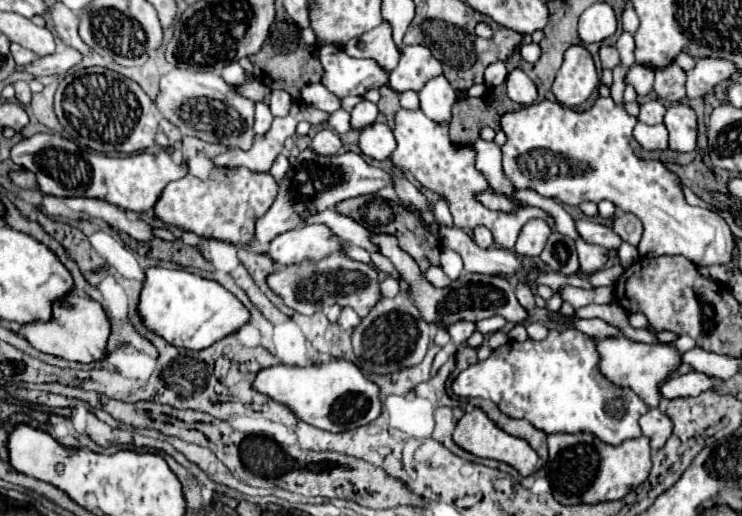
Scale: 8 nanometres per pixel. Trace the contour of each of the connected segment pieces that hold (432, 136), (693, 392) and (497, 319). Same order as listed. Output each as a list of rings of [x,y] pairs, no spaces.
[[[401,108],[395,116],[393,136],[397,140],[397,148],[391,154],[391,162],[403,172],[409,172],[413,178],[417,178],[425,188],[441,194],[451,208],[455,226],[463,230],[485,226],[491,230],[495,242],[505,250],[513,250],[517,234],[529,218],[545,218],[551,226],[555,226],[555,222],[543,210],[533,206],[521,206],[517,208],[517,212],[513,212],[513,216],[505,216],[505,212],[493,212],[483,204],[479,204],[477,200],[473,200],[475,192],[489,188],[489,182],[485,180],[485,176],[475,170],[473,148],[471,146],[455,148],[449,138],[449,128],[441,128],[441,124],[433,124],[433,120],[429,120],[421,110]]]
[[[691,370],[687,374],[675,374],[669,376],[661,386],[659,386],[659,394],[665,400],[675,400],[675,398],[685,398],[685,396],[699,396],[701,392],[707,392],[711,388],[715,388],[719,382],[719,378],[709,376],[705,372],[697,372]]]
[[[496,315],[488,319],[477,321],[475,325],[479,332],[481,332],[483,335],[486,335],[502,329],[506,322],[507,320],[505,320],[505,318]]]

